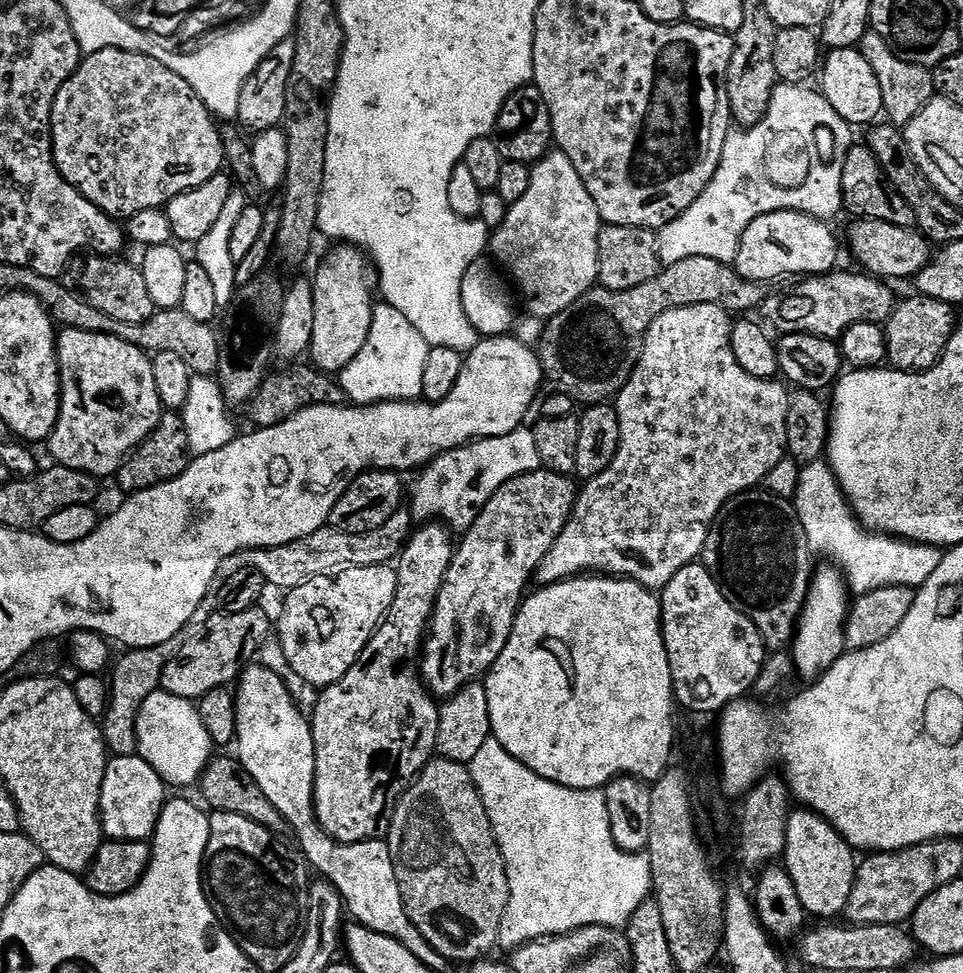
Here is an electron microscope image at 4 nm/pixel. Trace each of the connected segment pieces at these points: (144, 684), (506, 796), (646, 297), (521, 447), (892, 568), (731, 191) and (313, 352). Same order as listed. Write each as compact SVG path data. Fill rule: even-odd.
M155 648L128 650L123 654L125 656L117 662L116 673L110 679L108 710L102 717L102 739L112 756L135 756L138 752L136 713L144 705L146 697L160 688L160 675L164 673L164 666L170 656L164 650Z
M495 738L474 754L472 781L492 823L508 875L508 905L500 927L499 947L515 950L529 940L563 936L578 928L623 929L627 916L652 892L652 867L647 855L623 852L612 841L606 798L599 788L564 788L542 778L512 757Z
M657 276L628 292L612 292L609 288L600 286L585 292L572 307L551 317L547 321L548 329L544 332L544 341L538 347L540 366L544 370L547 383L552 383L558 391L565 392L568 396L577 392L579 398L585 400L583 403L588 406L596 406L619 396L635 372L636 365L640 363L644 337L648 334L644 324L648 327L652 325L648 316L658 317L662 314L660 308L664 309L664 300L660 300L660 296L664 296L664 280ZM588 311L592 311L592 320L584 320Z
M521 426L504 436L485 437L471 444L441 453L423 469L423 476L414 494L412 505L413 515L417 518L430 516L448 516L450 525L467 530L480 515L481 510L488 504L497 490L516 476L527 475L529 472L539 471L541 462L538 458L538 448L535 433L527 427Z
M820 466L800 468L800 485L794 497L796 512L808 536L809 549L817 557L829 556L833 560L829 561L846 577L847 587L856 594L884 587L916 590L925 584L940 564L941 549L869 530L854 515L851 503L846 499L831 467L816 467Z
M777 83L776 89L772 92L772 104L768 108L767 114L757 124L751 125L747 130L736 130L729 135L726 146L722 150L722 158L720 159L718 170L714 174L712 181L706 186L704 193L677 220L672 220L665 228L659 229L658 251L661 261L671 265L678 263L680 260L701 256L702 258L714 259L719 263L731 265L735 261L736 252L740 248L742 234L750 226L750 222L754 222L754 218L758 218L762 214L770 214L771 212L804 212L807 216L815 216L817 220L828 222L831 221L831 216L836 216L839 212L842 212L844 208L844 195L842 194L842 166L844 161L840 159L840 156L845 159L848 153L844 149L844 144L850 148L852 147L854 143L854 128L852 125L844 128L847 122L844 121L843 124L840 124L843 119L840 117L840 119L836 120L838 114L832 116L834 106L829 101L827 104L824 104L827 98L824 96L823 91L816 88L815 90L812 89L812 86L805 86L803 84ZM784 132L792 132L792 140L788 140L788 136L784 136Z
M340 246L337 252L332 252L324 260L324 265L316 272L316 280L314 279L314 295L316 297L316 309L314 310L314 330L312 331L312 346L310 349L310 356L316 359L315 367L324 374L339 374L343 372L344 368L351 360L357 356L362 350L362 346L368 340L368 332L372 329L372 313L374 311L374 303L372 304L372 288L374 292L374 285L377 283L378 276L374 271L373 265L370 263L369 257L363 251L355 250L350 246Z

